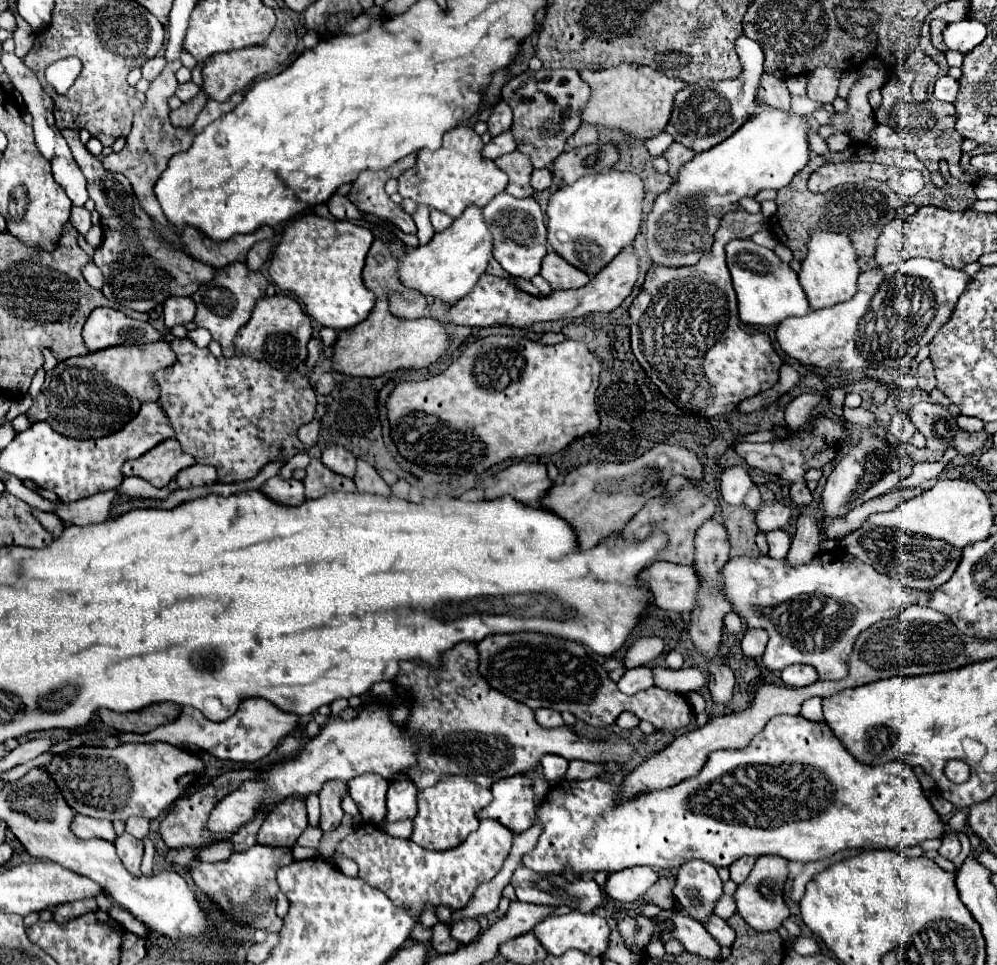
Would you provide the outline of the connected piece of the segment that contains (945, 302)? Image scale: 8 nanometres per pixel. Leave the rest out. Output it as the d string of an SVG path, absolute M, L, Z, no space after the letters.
M928 259L926 261L926 281L930 283L932 293L934 293L936 315L934 315L932 323L928 325L924 337L922 337L922 345L928 345L930 339L934 337L934 333L950 319L958 297L966 291L972 277L966 275L964 271L950 269L938 261Z

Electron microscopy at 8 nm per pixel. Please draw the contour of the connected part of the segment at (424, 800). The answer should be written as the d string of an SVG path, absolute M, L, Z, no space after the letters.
M442 777L438 785L424 789L418 793L418 815L414 819L414 829L410 841L420 845L422 849L446 851L460 845L472 831L478 829L480 821L476 813L492 801L492 793L474 785L464 777Z

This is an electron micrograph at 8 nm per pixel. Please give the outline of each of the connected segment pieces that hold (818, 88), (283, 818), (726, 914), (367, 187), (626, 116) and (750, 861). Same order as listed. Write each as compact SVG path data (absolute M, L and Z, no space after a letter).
M814 69L808 73L808 87L806 97L818 103L832 103L838 97L838 83L840 83L838 69Z
M288 797L286 801L278 803L274 811L268 813L266 821L258 831L256 843L292 849L306 827L308 817L304 797Z
M724 895L724 897L718 901L718 905L716 905L714 913L716 913L718 917L722 917L722 919L730 919L730 917L732 917L732 913L736 911L736 909L732 909L732 907L736 907L736 901L734 901L734 897L728 897L728 895Z
M392 169L382 171L362 171L358 179L352 183L352 189L348 193L348 199L364 213L372 213L378 219L392 223L402 233L416 233L412 217L392 199L386 195L384 185L388 179L392 179Z
M618 65L602 71L582 71L582 81L592 89L590 101L582 111L582 121L588 125L602 125L606 129L618 129L632 139L650 139L664 131L670 119L672 99L676 89L686 87L678 79L670 79L656 69L646 69L642 65Z
M742 857L742 859L734 861L734 863L730 865L730 879L732 879L736 885L744 883L746 877L748 877L748 873L750 873L752 867L754 867L754 861L756 861L754 857Z

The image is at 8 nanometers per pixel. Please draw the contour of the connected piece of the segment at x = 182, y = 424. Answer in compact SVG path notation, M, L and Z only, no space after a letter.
M174 339L170 349L176 353L176 363L152 375L160 389L158 403L164 409L182 451L192 455L198 463L214 465L218 483L250 481L264 465L272 461L288 461L306 449L296 435L302 425L312 421L316 409L316 393L306 375L300 375L298 371L282 373L252 357L214 357L208 349L198 349L190 343L190 339Z

